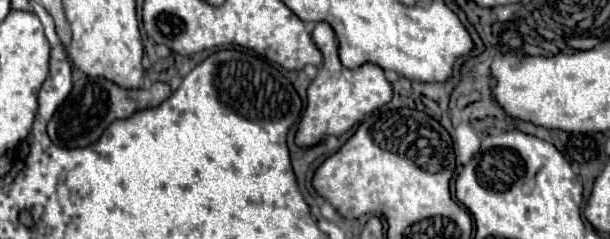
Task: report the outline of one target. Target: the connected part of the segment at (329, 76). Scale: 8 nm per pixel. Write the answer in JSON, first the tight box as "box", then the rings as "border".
{"box":[296,22,392,146],"border":[[[318,22],[312,32],[312,40],[322,50],[324,62],[318,70],[318,76],[308,86],[308,106],[296,132],[298,146],[316,146],[326,136],[342,136],[350,128],[360,124],[364,116],[368,116],[370,112],[392,100],[392,86],[386,80],[384,70],[380,66],[364,64],[356,70],[348,70],[340,64],[338,40],[330,24]]]}

